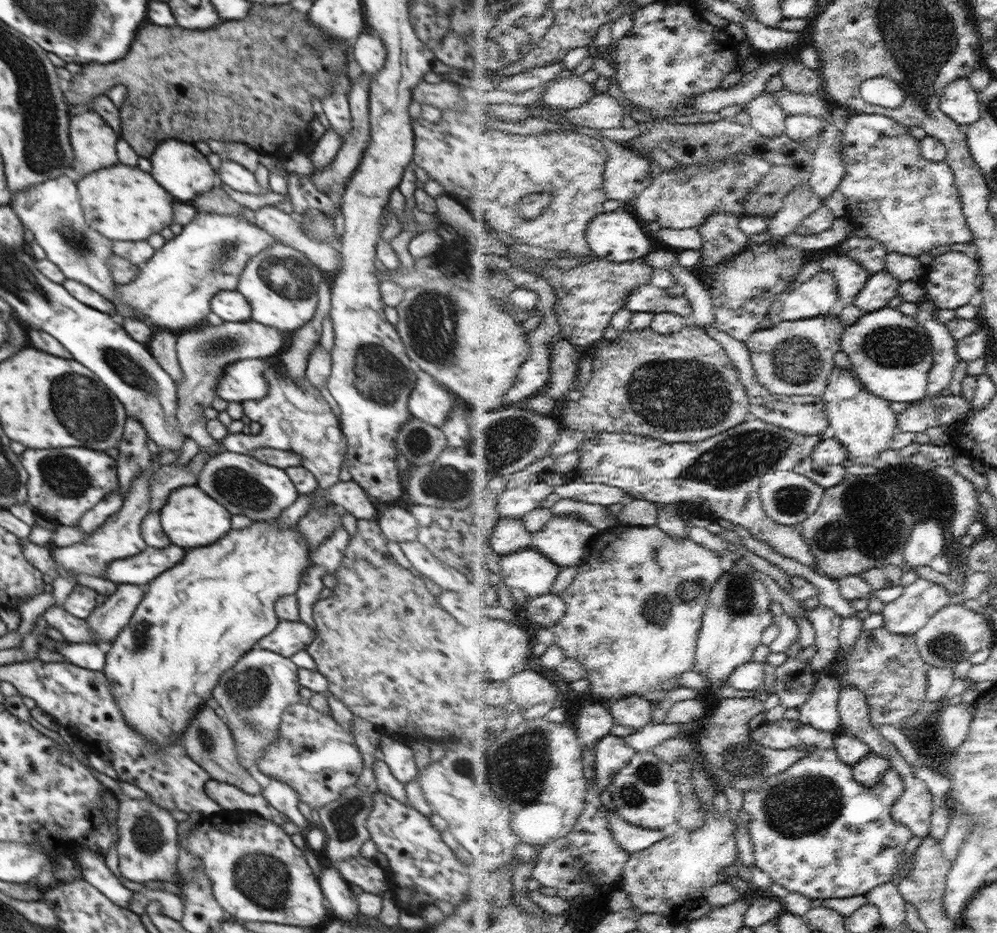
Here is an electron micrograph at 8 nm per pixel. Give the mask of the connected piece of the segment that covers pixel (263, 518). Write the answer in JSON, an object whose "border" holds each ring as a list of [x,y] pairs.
{"border":[[[226,450],[207,459],[196,486],[216,502],[226,506],[230,514],[244,514],[253,522],[270,522],[278,519],[300,495],[285,469],[266,464],[252,456]]]}

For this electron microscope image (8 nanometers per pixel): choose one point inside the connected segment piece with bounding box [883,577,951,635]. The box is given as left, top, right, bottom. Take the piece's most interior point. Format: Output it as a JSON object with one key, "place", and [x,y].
{"place":[908,614]}

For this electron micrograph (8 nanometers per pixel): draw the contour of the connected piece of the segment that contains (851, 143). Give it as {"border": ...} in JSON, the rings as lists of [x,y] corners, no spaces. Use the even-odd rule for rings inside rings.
{"border":[[[857,112],[852,113],[844,122],[844,129],[846,133],[841,148],[848,172],[839,190],[846,197],[847,215],[857,228],[864,228],[869,236],[884,243],[889,252],[916,257],[929,253],[938,246],[972,242],[975,235],[965,218],[952,167],[945,161],[926,159],[921,151],[921,141],[910,134],[908,125],[890,115]]]}

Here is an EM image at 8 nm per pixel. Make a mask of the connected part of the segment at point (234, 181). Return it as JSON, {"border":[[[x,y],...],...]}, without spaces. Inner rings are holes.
{"border":[[[223,158],[219,171],[219,183],[228,185],[238,192],[262,194],[262,196],[267,192],[271,192],[270,188],[266,189],[266,187],[258,185],[254,173],[237,162]]]}

